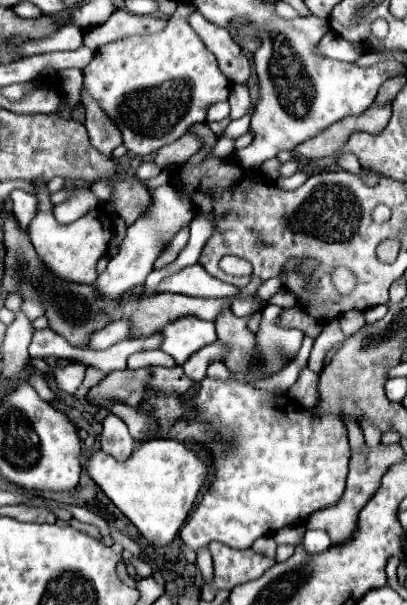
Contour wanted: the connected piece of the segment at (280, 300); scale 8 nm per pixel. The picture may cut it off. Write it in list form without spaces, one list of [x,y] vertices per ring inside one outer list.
[[[282,290],[282,292],[274,294],[274,296],[268,300],[268,304],[276,304],[276,306],[280,306],[280,308],[292,308],[292,306],[296,306],[296,298],[294,298],[288,290]]]

